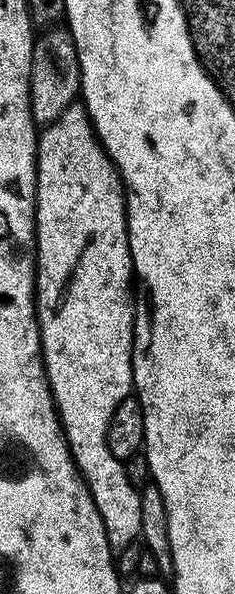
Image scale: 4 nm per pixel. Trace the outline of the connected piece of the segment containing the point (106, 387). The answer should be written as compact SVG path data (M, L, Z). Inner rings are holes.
M74 104L66 108L61 116L53 123L46 125L40 131L37 140L37 236L35 239L35 269L37 271L37 285L35 287L35 301L37 304L37 323L41 329L41 357L45 363L45 377L49 383L49 391L53 393L53 405L57 408L57 416L61 419L61 428L65 431L65 438L69 441L69 452L78 470L87 476L89 493L93 496L93 503L101 513L105 525L105 533L109 535L109 545L129 546L138 541L141 532L141 496L138 487L129 483L125 475L123 462L111 454L108 447L108 426L117 406L125 398L134 393L133 385L133 324L135 321L135 290L129 287L129 278L134 277L133 257L129 255L129 233L125 230L125 195L123 183L113 165L109 161L101 143L97 140L97 133L93 131L93 122L84 105Z

